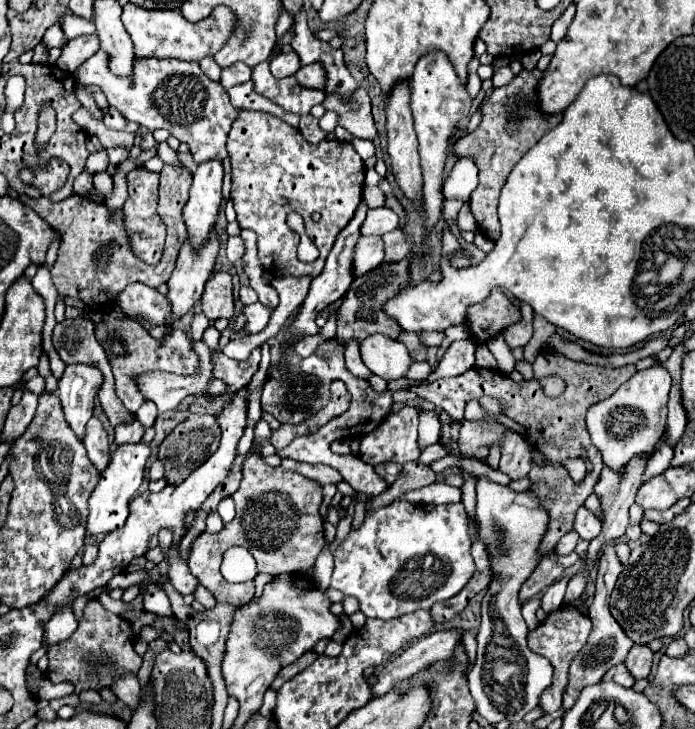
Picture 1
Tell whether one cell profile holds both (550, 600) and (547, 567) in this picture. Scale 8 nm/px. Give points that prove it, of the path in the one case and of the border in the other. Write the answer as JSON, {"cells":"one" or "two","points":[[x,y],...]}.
{"cells":"two","points":[[539,597],[549,586],[551,586],[551,584],[554,584],[559,578],[562,578],[566,574]]}

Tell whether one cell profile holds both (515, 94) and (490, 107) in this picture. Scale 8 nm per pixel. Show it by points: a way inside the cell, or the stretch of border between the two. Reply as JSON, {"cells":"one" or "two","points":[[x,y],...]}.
{"cells":"one","points":[[506,108]]}

